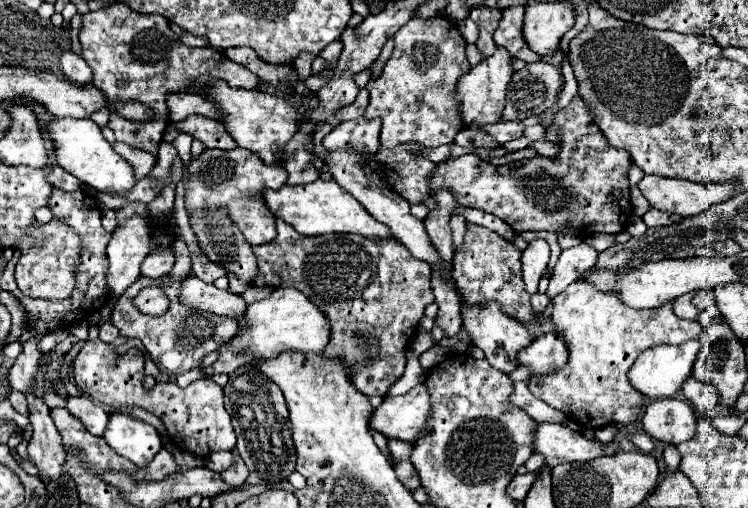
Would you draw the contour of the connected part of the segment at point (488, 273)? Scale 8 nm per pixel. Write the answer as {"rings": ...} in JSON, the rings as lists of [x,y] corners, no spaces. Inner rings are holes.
{"rings":[[[467,224],[463,244],[453,256],[453,280],[465,304],[481,304],[493,300],[503,308],[507,316],[515,318],[521,324],[527,324],[535,318],[535,310],[523,286],[521,252],[509,240],[501,238],[497,232],[485,226]]]}

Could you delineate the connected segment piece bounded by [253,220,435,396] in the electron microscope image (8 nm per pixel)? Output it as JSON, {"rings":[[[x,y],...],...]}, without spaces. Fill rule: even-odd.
{"rings":[[[277,220],[277,238],[269,244],[253,248],[253,252],[259,262],[259,274],[253,284],[273,288],[289,286],[307,294],[307,298],[325,312],[331,324],[331,340],[325,346],[323,356],[341,360],[349,370],[353,386],[365,396],[385,396],[389,386],[405,370],[407,346],[419,326],[419,320],[423,318],[425,306],[435,300],[429,284],[431,266],[411,256],[411,252],[397,240],[365,240],[363,236],[337,234],[301,236],[285,220]],[[367,346],[375,346],[377,354],[371,356]]]}

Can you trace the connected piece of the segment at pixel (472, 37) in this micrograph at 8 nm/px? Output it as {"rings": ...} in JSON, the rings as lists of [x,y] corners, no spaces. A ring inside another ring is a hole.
{"rings":[[[467,18],[465,22],[459,24],[459,32],[467,40],[467,44],[475,44],[477,38],[479,38],[479,30],[477,30],[477,26],[475,26],[475,22],[471,18]]]}

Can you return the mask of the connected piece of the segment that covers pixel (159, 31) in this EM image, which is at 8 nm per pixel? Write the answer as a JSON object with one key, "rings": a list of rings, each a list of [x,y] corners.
{"rings":[[[115,2],[97,12],[83,16],[83,28],[79,34],[83,46],[83,60],[93,70],[93,86],[99,88],[111,104],[115,102],[141,102],[153,112],[153,120],[135,122],[123,118],[115,108],[111,110],[109,128],[115,132],[119,142],[149,150],[157,154],[157,146],[163,138],[163,130],[169,122],[167,96],[171,92],[193,92],[193,84],[199,76],[221,78],[229,84],[243,88],[261,86],[261,80],[227,60],[221,52],[211,46],[189,48],[177,40],[169,22],[159,14],[137,14],[127,4]]]}

